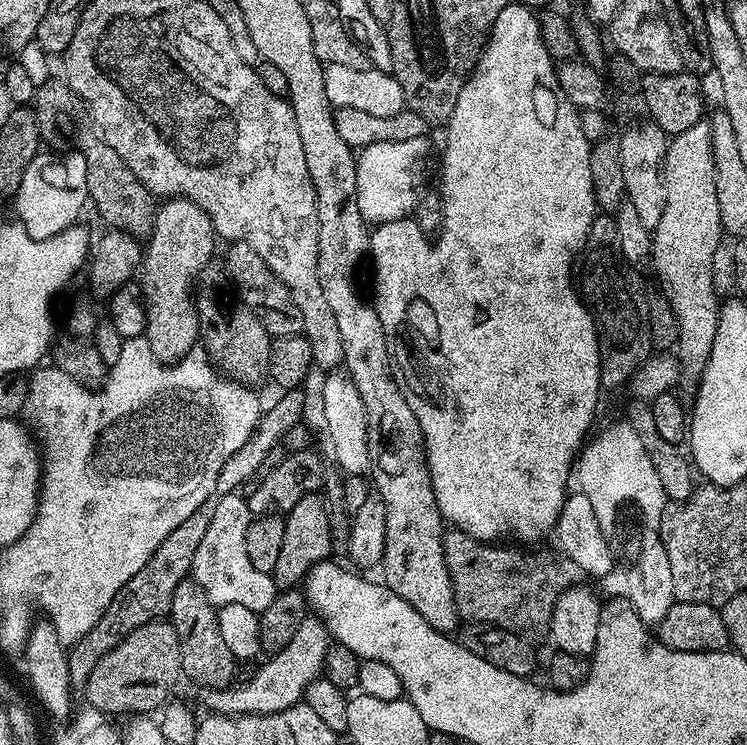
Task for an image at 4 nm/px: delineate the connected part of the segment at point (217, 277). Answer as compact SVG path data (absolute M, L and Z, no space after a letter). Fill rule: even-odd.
M213 262L207 264L200 271L199 281L194 289L194 299L196 302L196 310L200 313L200 340L205 352L208 353L208 359L223 375L230 380L235 380L238 384L245 386L257 386L268 376L268 363L270 362L270 350L272 349L273 337L269 336L266 326L262 326L262 322L258 322L258 318L249 308L244 306L229 280L227 271L223 267L218 266L219 263Z

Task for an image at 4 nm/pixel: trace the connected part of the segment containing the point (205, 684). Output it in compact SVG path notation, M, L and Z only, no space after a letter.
M183 580L178 590L174 590L170 623L178 634L180 643L181 673L185 677L189 676L194 683L201 684L201 689L204 690L229 687L234 681L237 658L230 654L230 649L222 638L222 630L218 630L217 605L206 598L206 590L202 590L196 580Z

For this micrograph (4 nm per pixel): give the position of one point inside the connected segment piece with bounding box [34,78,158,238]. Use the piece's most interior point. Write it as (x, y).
(121, 199)

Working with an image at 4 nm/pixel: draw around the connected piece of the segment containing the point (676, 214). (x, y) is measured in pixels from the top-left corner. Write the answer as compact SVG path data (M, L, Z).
M707 119L698 121L690 130L671 137L664 155L664 181L666 182L666 210L658 226L651 229L652 254L650 265L656 275L658 290L674 306L678 317L678 363L683 379L699 381L710 350L714 334L718 332L721 297L716 297L716 284L712 281L712 263L720 248L720 236L725 235L722 214L718 210L718 182L714 170L714 150Z

